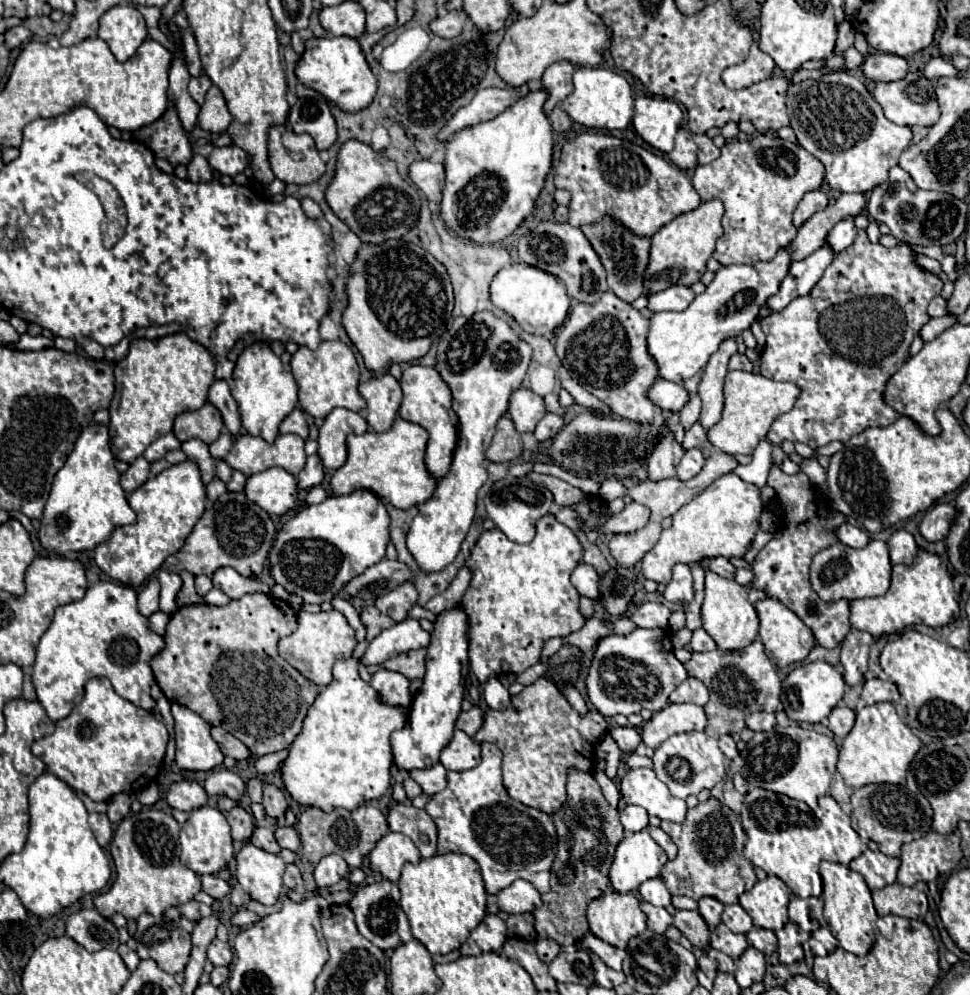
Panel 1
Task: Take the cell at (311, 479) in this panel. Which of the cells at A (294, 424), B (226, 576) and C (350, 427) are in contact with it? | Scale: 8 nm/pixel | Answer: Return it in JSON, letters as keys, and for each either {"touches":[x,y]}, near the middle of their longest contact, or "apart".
{"A":"apart","B":"apart","C":{"touches":[321,461]}}

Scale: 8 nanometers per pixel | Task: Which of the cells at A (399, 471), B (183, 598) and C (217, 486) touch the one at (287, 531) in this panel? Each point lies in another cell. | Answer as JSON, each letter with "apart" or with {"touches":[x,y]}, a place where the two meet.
{"A":{"touches":[359,489]},"B":"apart","C":"apart"}

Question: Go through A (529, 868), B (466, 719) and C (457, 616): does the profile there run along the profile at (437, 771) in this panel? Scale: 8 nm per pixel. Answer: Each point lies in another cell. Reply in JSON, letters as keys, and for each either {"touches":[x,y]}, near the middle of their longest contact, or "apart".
{"A":{"touches":[445,787]},"B":"apart","C":{"touches":[424,769]}}

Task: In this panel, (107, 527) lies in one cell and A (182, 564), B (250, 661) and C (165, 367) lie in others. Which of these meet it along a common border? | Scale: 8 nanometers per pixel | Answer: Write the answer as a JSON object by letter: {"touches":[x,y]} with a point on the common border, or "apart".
{"A":"apart","B":"apart","C":{"touches":[110,442]}}

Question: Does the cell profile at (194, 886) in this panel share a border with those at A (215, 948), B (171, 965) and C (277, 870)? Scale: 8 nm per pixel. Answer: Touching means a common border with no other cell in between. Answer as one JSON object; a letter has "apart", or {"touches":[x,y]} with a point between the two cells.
{"A":"apart","B":{"touches":[149,913]},"C":"apart"}

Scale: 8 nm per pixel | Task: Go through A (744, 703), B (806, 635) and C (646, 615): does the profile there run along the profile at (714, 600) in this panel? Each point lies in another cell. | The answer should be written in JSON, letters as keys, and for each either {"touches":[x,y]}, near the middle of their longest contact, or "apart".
{"A":{"touches":[737,649]},"B":{"touches":[758,619]},"C":"apart"}

